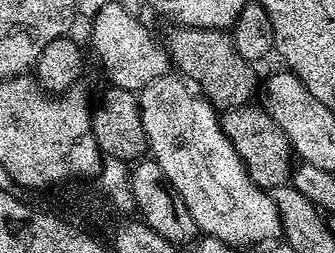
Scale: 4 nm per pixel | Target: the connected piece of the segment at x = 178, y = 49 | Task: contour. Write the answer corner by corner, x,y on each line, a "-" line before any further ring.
176,26
165,39
170,62
184,78
195,84
200,92
215,106
216,110
232,109
248,104
256,96
261,85
261,77
255,74
256,66
243,58
232,41
232,36
224,30
189,28

